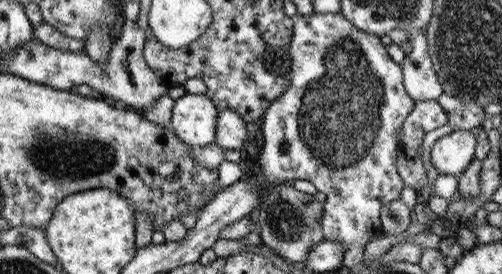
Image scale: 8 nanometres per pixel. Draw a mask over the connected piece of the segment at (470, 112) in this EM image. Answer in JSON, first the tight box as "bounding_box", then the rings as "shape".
{"bounding_box":[435,92,482,131],"shape":[[[442,92],[435,101],[443,108],[446,123],[454,131],[480,127],[482,116],[480,108],[461,102],[459,98],[454,98],[445,92]]]}

